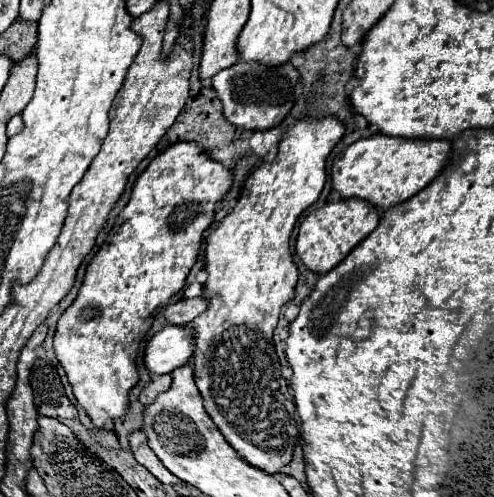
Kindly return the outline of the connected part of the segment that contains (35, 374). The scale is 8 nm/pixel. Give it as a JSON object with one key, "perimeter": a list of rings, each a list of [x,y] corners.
{"perimeter":[[[37,359],[31,371],[31,387],[35,395],[35,407],[41,415],[75,419],[77,409],[67,399],[63,383],[57,373],[57,365],[49,359]]]}

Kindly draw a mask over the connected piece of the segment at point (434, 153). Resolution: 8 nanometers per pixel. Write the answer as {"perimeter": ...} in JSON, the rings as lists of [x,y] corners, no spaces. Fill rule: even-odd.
{"perimeter":[[[371,135],[367,139],[359,139],[353,145],[345,147],[331,165],[331,187],[339,191],[341,199],[361,199],[369,201],[377,209],[389,209],[417,195],[421,189],[433,181],[439,171],[445,167],[451,157],[451,143],[443,139],[403,139],[403,137],[387,137],[387,135]]]}

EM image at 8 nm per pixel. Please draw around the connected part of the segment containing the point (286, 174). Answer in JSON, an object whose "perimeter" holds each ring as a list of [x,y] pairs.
{"perimeter":[[[335,117],[295,123],[279,143],[277,157],[271,163],[261,163],[247,177],[237,205],[207,239],[205,271],[209,277],[203,283],[203,297],[209,301],[209,309],[191,321],[191,329],[195,333],[195,383],[203,397],[205,411],[215,421],[227,443],[247,463],[271,475],[279,473],[291,461],[291,447],[261,449],[261,445],[257,447],[247,441],[247,437],[299,437],[295,403],[287,381],[281,377],[281,365],[273,347],[273,331],[277,327],[281,307],[295,295],[297,267],[289,251],[291,231],[299,215],[319,199],[319,193],[327,181],[325,159],[335,143],[343,137],[343,133],[345,125]]]}

